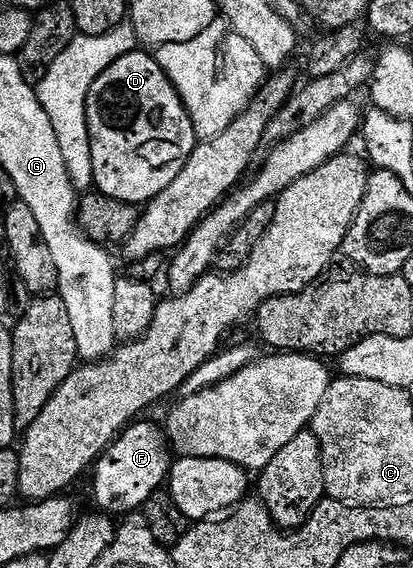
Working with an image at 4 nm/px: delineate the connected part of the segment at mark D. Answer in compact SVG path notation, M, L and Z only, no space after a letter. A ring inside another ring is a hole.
M145 50L131 52L119 58L113 65L107 66L103 70L103 74L91 86L89 97L86 100L87 126L89 127L89 141L91 142L91 166L93 167L93 183L96 191L102 192L105 196L115 198L124 204L135 204L138 206L144 206L159 194L163 194L163 190L167 190L167 186L171 186L171 182L175 182L175 178L179 178L179 170L183 170L187 158L197 149L199 143L195 126L191 122L191 118L187 114L179 94L175 90L171 78L159 66L156 55L149 53L148 56L143 51Z

